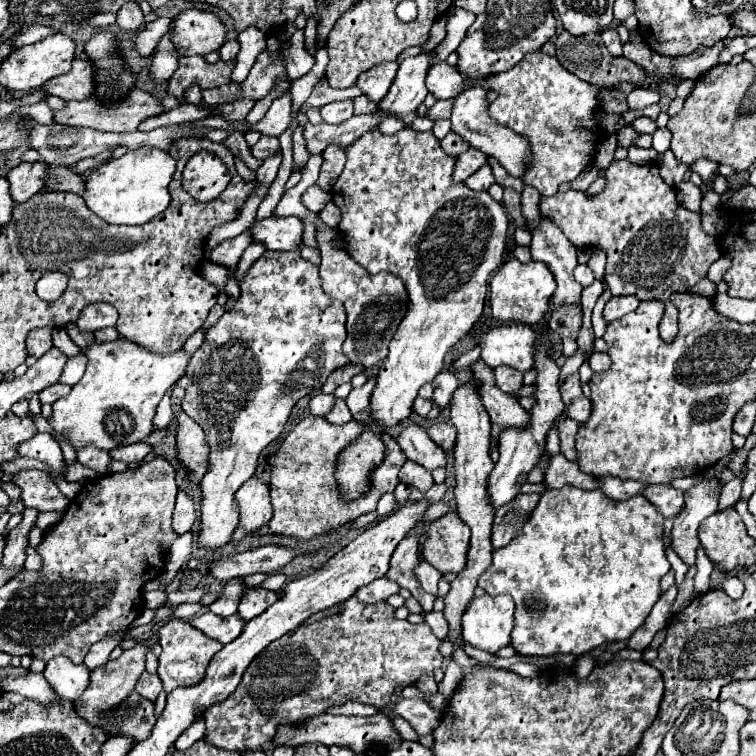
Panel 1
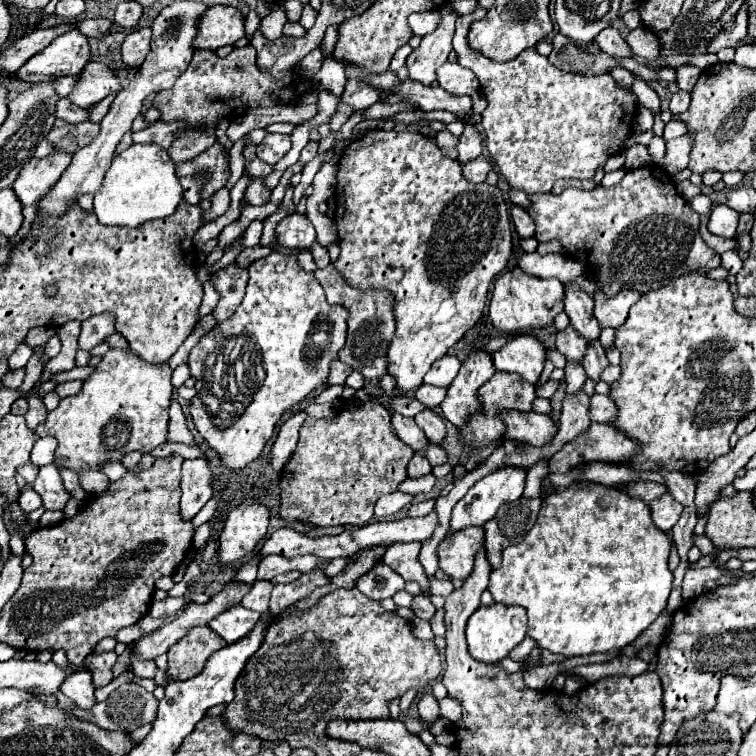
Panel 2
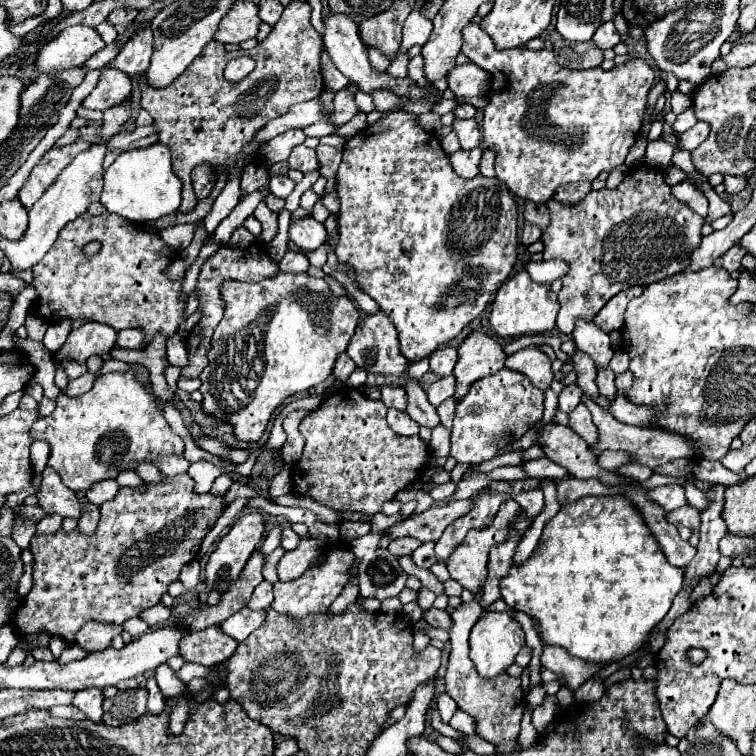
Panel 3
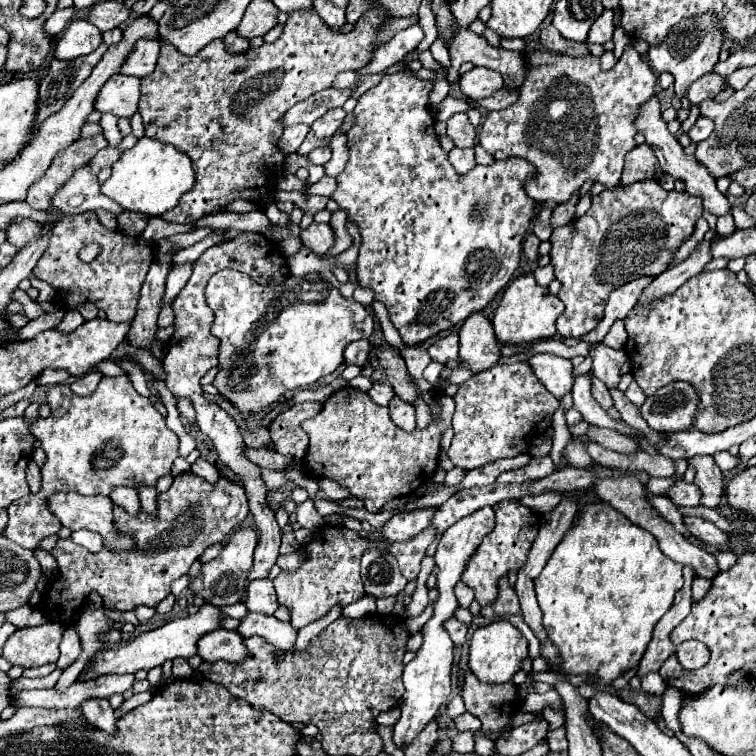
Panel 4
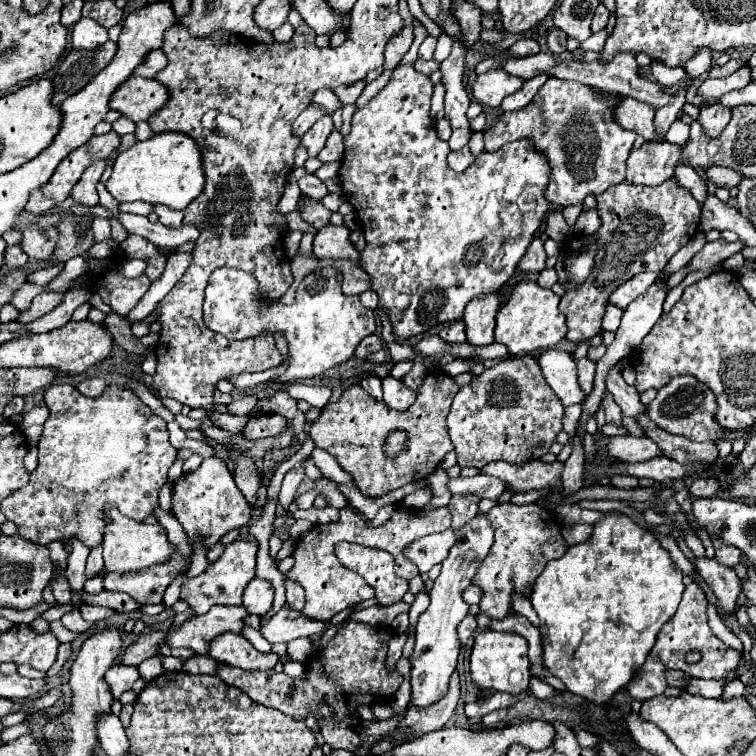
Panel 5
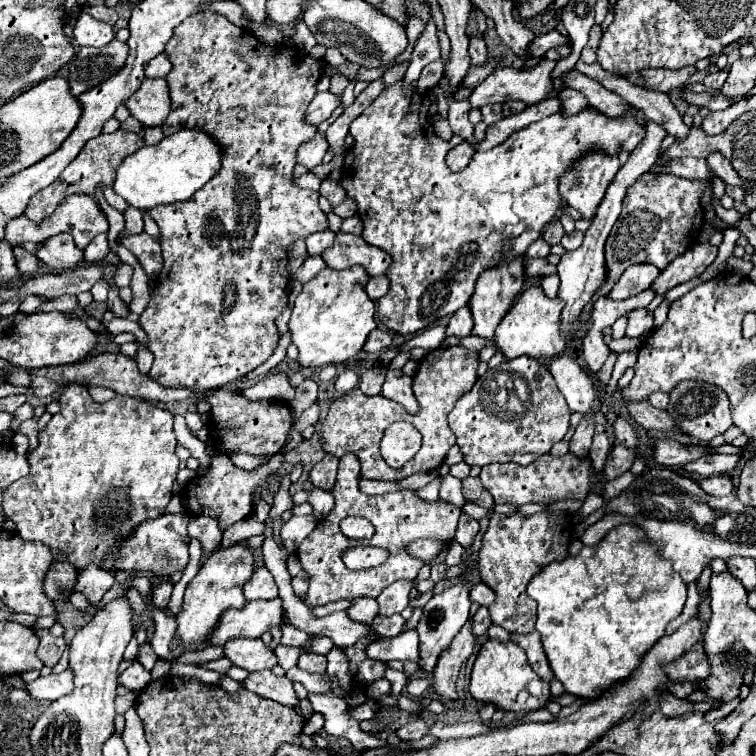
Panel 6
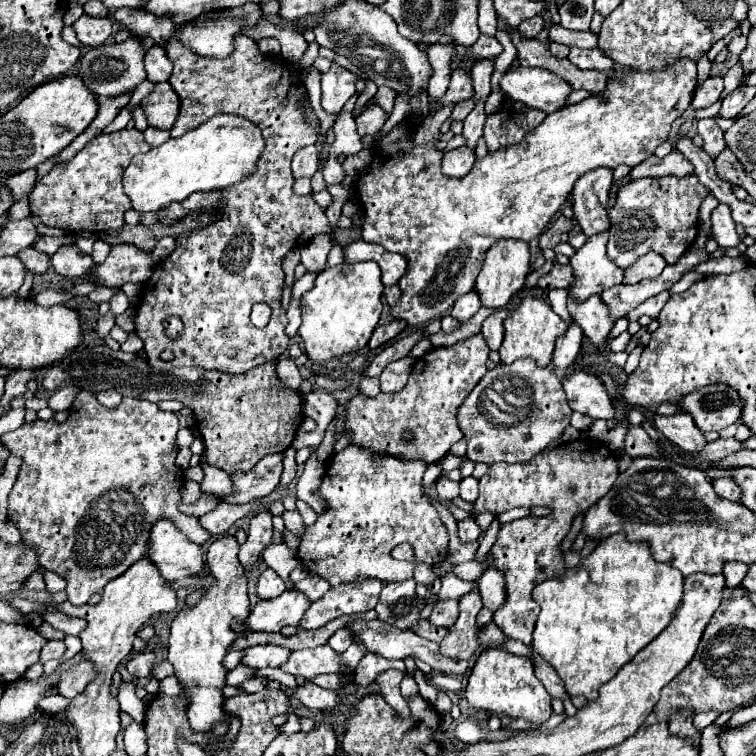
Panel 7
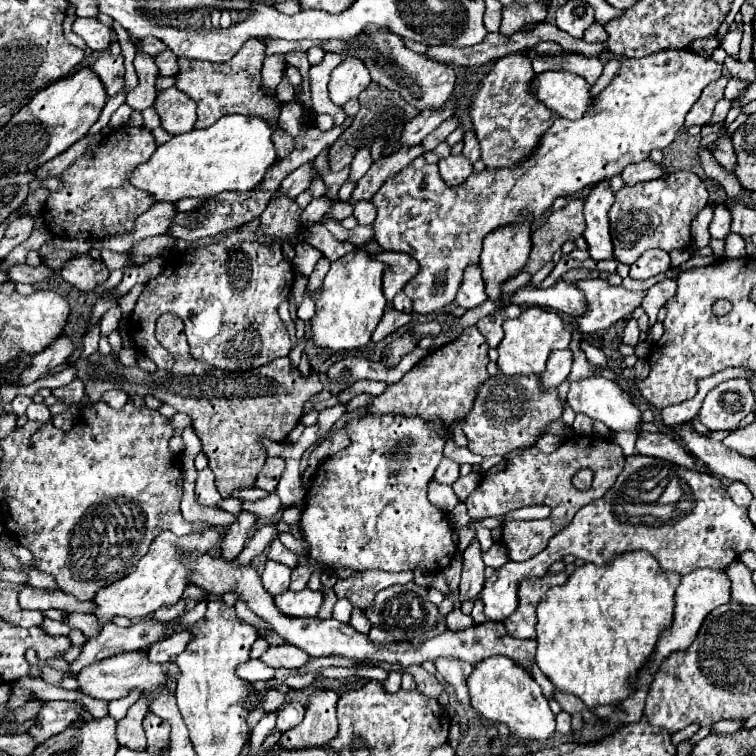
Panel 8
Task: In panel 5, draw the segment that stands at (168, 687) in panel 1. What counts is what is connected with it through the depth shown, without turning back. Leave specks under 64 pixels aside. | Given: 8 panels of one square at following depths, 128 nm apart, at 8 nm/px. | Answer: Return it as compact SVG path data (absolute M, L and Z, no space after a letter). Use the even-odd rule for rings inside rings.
M228 632L220 634L212 640L208 648L208 656L216 662L224 662L244 670L258 670L258 668L274 668L278 662L276 654L262 654L258 652L244 636Z

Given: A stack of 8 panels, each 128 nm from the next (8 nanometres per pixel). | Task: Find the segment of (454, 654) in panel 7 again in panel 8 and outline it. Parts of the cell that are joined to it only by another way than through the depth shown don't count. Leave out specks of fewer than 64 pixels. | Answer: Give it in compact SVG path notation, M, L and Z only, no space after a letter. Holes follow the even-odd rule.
M474 540L464 550L464 568L462 568L462 582L460 582L460 604L466 600L478 600L484 584L484 562L480 544Z

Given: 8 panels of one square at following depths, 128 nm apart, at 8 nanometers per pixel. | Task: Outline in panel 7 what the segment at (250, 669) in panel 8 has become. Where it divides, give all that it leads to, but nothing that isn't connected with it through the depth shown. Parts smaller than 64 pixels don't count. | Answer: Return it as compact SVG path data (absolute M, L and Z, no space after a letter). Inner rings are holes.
M324 644L318 648L292 652L288 662L282 666L282 670L292 676L302 676L302 678L310 680L318 674L336 672L342 666L348 666L350 670L354 670L366 654L368 654L368 650L358 644L352 644L344 654L336 654L328 644ZM238 664L234 670L230 670L226 674L226 684L228 686L240 686L244 680L250 680L250 678L252 678L252 670L244 668L242 664Z

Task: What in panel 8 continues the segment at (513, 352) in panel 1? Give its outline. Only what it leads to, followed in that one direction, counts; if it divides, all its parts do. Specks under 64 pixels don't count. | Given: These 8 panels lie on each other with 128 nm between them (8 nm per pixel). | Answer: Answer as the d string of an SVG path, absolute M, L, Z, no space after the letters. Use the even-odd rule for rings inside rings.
M590 376L590 378L584 378L584 380L572 382L566 402L570 404L570 408L574 412L582 412L582 414L590 416L592 420L600 420L614 432L618 432L618 430L638 432L642 412L630 402L630 396L614 380L600 378L600 376Z

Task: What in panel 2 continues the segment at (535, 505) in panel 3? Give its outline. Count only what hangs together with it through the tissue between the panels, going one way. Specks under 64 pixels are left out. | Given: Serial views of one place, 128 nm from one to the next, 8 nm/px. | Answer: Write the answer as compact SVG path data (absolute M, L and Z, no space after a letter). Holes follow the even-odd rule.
M542 458L538 460L526 474L526 488L524 488L524 496L526 498L538 498L540 496L540 486L542 486L542 478L550 474L548 464L550 458Z

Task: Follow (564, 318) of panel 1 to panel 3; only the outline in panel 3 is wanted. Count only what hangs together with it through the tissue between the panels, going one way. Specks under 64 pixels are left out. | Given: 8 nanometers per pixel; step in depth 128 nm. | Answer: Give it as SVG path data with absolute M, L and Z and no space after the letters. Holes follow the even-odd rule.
M576 350L574 356L572 356L572 366L574 366L574 372L578 376L576 384L580 388L584 388L584 392L588 396L596 396L598 388L596 388L596 382L594 382L594 378L596 378L596 364L594 364L594 360L586 352Z

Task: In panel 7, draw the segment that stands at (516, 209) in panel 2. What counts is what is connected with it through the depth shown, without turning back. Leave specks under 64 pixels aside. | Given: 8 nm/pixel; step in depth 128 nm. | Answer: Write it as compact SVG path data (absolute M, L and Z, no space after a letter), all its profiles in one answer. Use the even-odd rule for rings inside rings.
M554 264L554 268L538 280L538 286L548 292L552 288L568 288L572 282L572 268L570 264Z

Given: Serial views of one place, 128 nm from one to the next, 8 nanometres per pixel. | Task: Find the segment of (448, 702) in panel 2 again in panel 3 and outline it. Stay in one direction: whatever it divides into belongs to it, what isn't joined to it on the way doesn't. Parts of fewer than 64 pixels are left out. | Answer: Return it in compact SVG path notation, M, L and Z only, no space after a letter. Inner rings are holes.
M462 710L454 712L454 716L450 720L450 726L456 728L458 732L462 732L462 734L474 734L474 720Z

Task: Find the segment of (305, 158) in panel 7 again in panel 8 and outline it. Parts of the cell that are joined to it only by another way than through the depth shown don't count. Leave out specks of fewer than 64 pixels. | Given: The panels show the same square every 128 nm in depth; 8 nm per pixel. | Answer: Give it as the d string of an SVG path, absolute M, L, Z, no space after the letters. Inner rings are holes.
M302 164L282 180L282 192L286 192L290 198L296 198L302 190L310 186L310 180L312 180L312 164Z

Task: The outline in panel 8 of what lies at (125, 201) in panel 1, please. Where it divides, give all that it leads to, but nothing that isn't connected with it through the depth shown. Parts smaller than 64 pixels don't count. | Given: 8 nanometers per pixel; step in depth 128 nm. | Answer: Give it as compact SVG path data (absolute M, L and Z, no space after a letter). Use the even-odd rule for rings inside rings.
M222 116L210 128L190 130L186 134L172 136L172 140L158 146L148 162L138 164L134 168L130 184L136 186L138 190L148 192L156 202L178 202L182 198L208 198L224 190L238 190L238 192L252 190L276 160L270 136L272 128L266 120L258 120L256 116Z

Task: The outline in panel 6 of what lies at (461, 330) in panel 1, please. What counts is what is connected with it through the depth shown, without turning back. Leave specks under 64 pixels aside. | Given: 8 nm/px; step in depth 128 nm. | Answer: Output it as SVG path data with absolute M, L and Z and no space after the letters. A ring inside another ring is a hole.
M404 78L386 86L382 94L350 124L354 144L346 152L340 178L346 196L358 204L358 216L364 222L362 238L392 258L392 264L386 270L390 290L378 300L376 312L380 322L396 334L414 334L444 316L452 316L468 304L474 284L484 270L496 268L504 260L524 256L528 246L542 236L544 226L560 208L558 176L584 152L592 148L610 154L618 154L622 148L632 152L644 138L644 128L640 128L632 116L624 116L624 120L608 120L608 116L594 108L572 118L552 114L514 132L506 142L492 150L476 150L462 172L450 172L444 162L448 142L436 136L432 122L428 120L430 104L432 100L428 92L420 92L416 84L406 84Z

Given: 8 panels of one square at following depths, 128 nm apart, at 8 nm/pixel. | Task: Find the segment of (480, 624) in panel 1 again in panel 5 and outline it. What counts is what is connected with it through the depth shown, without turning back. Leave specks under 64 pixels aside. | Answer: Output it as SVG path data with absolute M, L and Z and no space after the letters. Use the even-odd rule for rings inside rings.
M484 630L474 638L470 654L470 676L478 690L484 692L508 692L520 694L528 690L530 682L530 662L528 662L528 642L520 634Z

